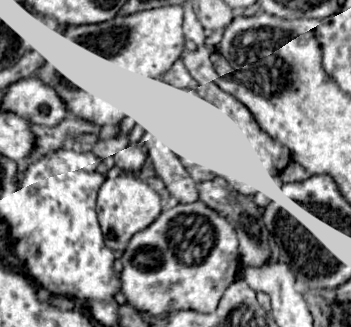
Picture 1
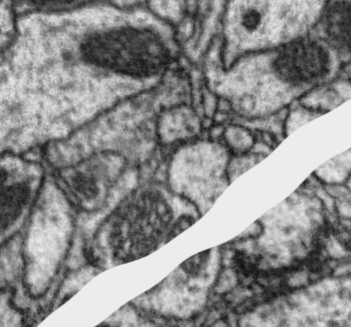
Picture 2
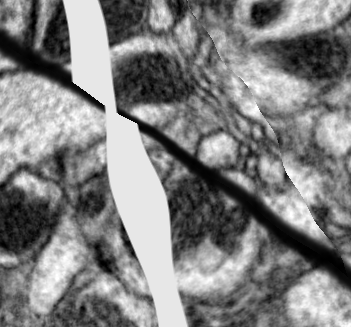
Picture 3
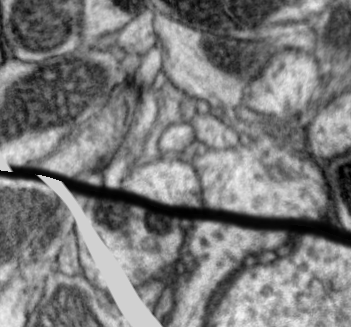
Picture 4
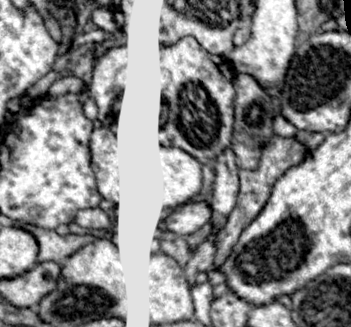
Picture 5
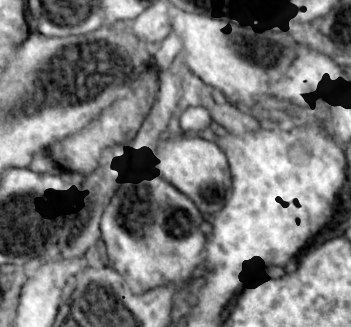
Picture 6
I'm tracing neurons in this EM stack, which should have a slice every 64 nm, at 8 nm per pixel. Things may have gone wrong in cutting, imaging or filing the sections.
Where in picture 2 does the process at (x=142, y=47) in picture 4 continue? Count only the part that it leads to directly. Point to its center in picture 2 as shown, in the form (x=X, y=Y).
(x=169, y=3)

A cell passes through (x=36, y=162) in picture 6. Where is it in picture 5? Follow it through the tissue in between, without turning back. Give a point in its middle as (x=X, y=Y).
(x=312, y=140)

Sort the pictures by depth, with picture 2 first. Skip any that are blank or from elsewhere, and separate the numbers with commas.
2, 3, 5, 1, 6, 4

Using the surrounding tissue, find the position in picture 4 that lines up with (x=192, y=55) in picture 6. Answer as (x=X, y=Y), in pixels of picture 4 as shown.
(x=176, y=67)

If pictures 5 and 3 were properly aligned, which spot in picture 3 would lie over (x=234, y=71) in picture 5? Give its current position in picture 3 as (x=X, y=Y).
(x=95, y=251)

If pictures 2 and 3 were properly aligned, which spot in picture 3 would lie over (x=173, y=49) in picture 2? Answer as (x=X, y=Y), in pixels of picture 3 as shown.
(x=196, y=74)

